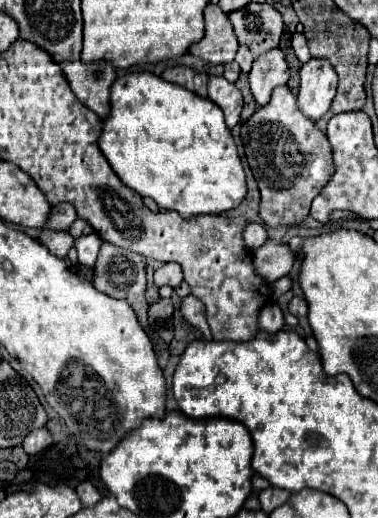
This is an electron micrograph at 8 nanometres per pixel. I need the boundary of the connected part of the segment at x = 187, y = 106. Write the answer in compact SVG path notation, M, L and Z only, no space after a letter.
M133 72L111 86L109 114L103 118L99 148L125 186L153 198L161 210L177 210L183 218L193 214L221 214L235 208L247 188L245 172L235 142L223 120L223 110L209 98L201 98L151 72Z

